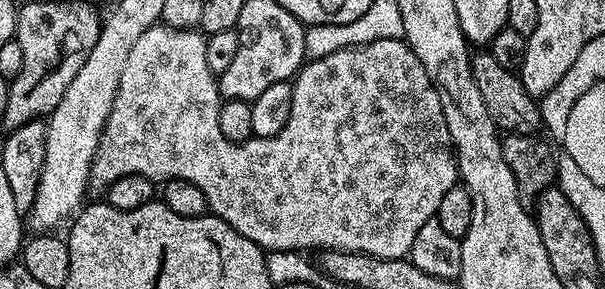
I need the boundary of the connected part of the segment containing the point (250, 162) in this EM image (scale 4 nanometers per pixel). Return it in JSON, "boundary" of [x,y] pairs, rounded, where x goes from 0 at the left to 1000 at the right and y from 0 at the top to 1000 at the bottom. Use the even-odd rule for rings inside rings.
{"boundary":[[[268,80],[246,93],[246,107],[240,107],[240,121],[226,135],[226,149],[220,149],[220,176],[213,176],[207,246],[200,246],[193,329],[187,343],[180,412],[174,426],[157,547],[150,564],[149,637],[175,647],[207,606],[240,606],[258,633],[291,619],[311,626],[339,675],[342,720],[354,747],[379,772],[385,799],[405,813],[405,827],[425,841],[430,862],[441,875],[562,862],[630,896],[671,893],[683,855],[683,827],[689,827],[689,799],[696,799],[702,772],[716,761],[736,661],[742,661],[742,647],[755,633],[755,533],[745,498],[742,439],[736,426],[736,384],[729,384],[726,322],[709,273],[696,204],[689,204],[689,190],[674,163],[673,145],[656,128],[623,135],[608,156],[579,156],[574,170],[509,208],[484,270],[484,343],[471,439],[464,439],[464,453],[458,453],[455,474],[417,467],[408,488],[380,488],[372,481],[372,467],[365,467],[362,287],[357,256],[345,246],[345,215],[339,204],[340,159],[342,128],[334,111]]]}

